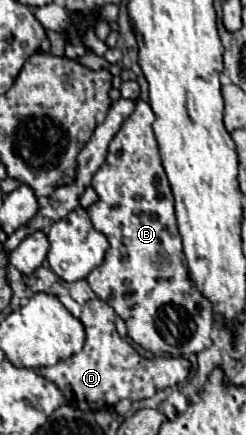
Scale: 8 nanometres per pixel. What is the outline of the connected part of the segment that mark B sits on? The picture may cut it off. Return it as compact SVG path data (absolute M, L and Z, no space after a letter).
M138 100L130 118L122 124L116 136L110 140L108 154L100 170L92 178L92 188L98 194L98 202L88 208L92 224L106 238L110 248L106 250L104 262L88 274L88 284L94 294L112 306L116 314L126 322L128 336L148 352L164 352L174 358L198 354L204 348L212 346L212 328L216 324L214 304L202 296L190 278L188 264L182 252L182 238L178 234L176 216L174 216L174 198L164 174L158 144L152 132L154 112L148 102Z

